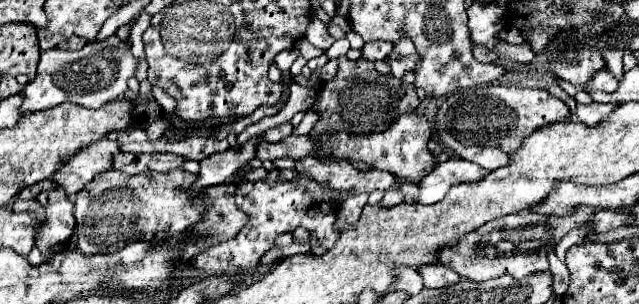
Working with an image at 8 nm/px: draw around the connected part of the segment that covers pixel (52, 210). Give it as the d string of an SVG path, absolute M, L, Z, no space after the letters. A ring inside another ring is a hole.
M61 187L39 193L37 201L47 209L47 217L45 217L45 223L41 225L35 245L49 259L49 255L47 255L49 247L69 241L69 237L73 233L73 227L75 227L73 207L75 205L71 199L67 199L67 195L65 195L65 191L61 191Z

